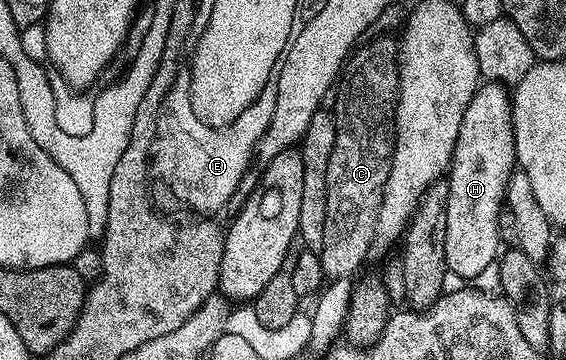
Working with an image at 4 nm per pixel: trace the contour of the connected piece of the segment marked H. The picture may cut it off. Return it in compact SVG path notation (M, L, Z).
M484 82L469 101L465 117L461 117L461 129L445 183L445 190L449 192L445 257L450 274L471 281L500 258L499 214L502 211L504 214L507 186L516 170L511 95L506 86Z

